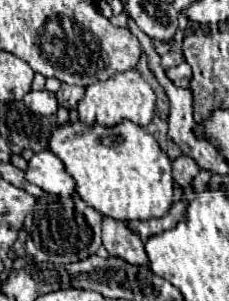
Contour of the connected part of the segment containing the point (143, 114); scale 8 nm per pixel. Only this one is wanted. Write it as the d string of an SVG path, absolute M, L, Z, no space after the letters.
M138 70L118 72L108 80L98 80L96 84L86 86L84 98L78 102L80 120L86 124L98 122L102 126L114 126L122 120L132 120L138 126L146 126L154 116L154 108L156 108L156 94L152 92L150 84L142 78Z

